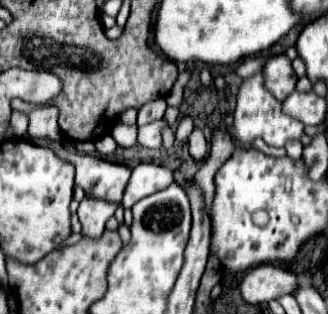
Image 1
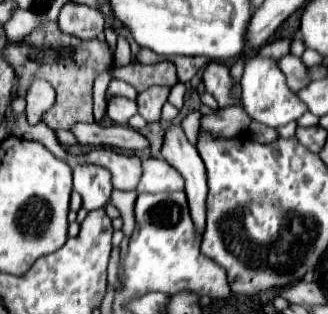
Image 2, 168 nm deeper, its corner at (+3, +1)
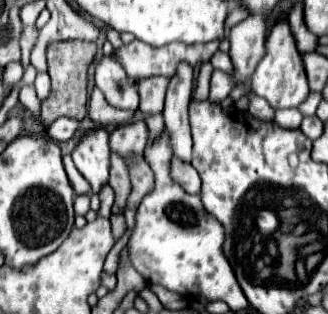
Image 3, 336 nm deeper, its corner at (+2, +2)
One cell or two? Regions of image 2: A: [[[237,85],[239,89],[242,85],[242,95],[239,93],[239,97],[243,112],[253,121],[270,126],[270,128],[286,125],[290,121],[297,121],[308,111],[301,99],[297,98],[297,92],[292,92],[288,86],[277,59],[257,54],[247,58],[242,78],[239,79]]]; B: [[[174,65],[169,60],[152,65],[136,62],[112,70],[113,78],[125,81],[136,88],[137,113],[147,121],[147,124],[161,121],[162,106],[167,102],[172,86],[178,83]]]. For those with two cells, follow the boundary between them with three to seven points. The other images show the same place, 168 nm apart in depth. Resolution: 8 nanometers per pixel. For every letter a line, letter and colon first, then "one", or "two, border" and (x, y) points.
A: one
B: two, border (171, 87), (152, 85), (138, 93)

